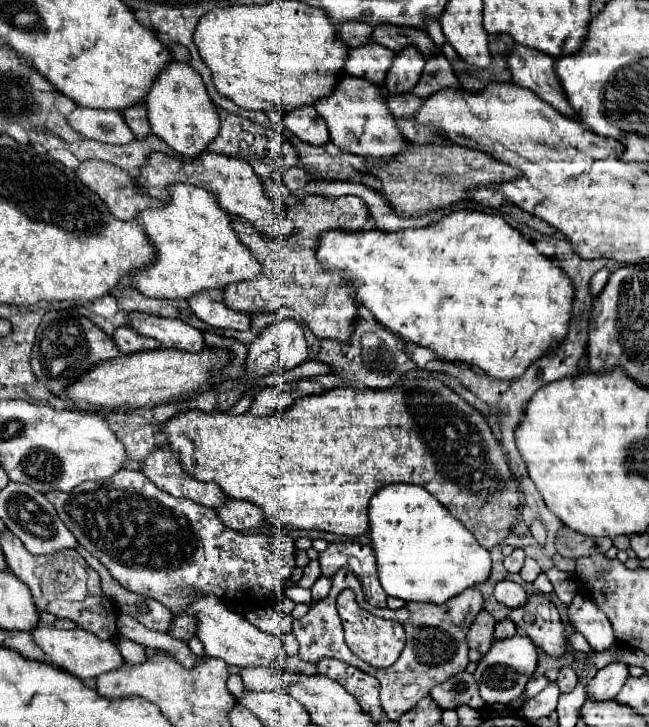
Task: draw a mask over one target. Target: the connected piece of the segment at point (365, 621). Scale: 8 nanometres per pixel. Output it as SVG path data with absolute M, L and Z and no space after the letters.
M345 588L339 598L337 598L337 612L343 620L343 630L345 630L345 642L347 646L353 650L353 654L357 654L361 660L365 660L367 664L375 666L375 668L387 668L391 664L397 662L403 646L405 646L405 632L403 626L395 620L383 620L377 618L373 614L369 614L367 610L361 610L355 602L355 594L353 590Z

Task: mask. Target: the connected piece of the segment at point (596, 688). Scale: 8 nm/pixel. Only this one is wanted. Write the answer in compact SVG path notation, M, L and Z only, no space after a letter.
M613 662L599 670L587 686L587 696L595 700L611 700L623 688L629 678L629 666L623 662Z

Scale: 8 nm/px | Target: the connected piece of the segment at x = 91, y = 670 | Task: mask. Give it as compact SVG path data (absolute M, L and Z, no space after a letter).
M35 626L31 632L33 642L47 654L47 662L71 672L77 678L95 678L103 672L115 670L123 664L123 656L111 640L99 640L95 634L75 628L75 630L57 630L55 626Z

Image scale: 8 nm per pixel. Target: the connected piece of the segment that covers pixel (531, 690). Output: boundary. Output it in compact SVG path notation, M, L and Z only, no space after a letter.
M541 676L537 679L532 678L526 684L525 699L529 700L536 696L540 691L546 688L551 682L545 677Z

